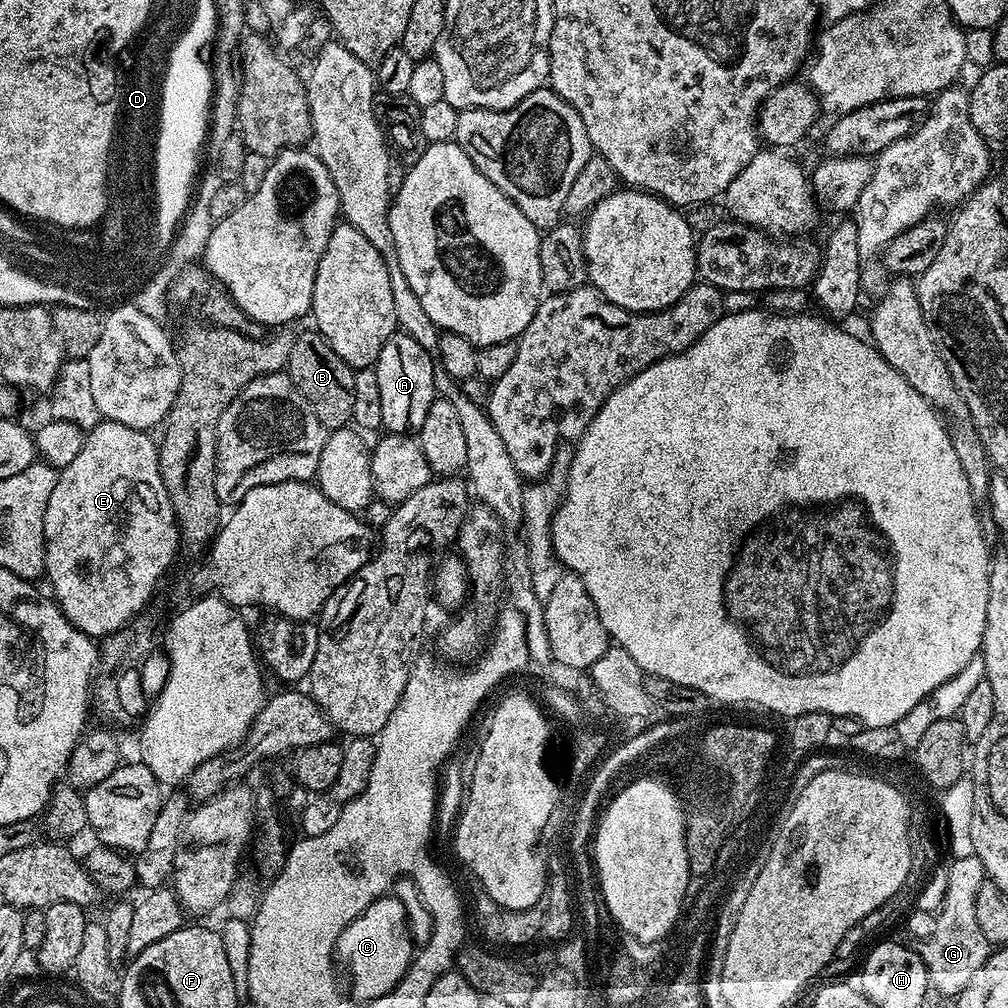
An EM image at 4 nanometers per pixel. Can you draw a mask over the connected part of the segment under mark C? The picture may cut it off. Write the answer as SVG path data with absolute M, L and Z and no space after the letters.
M393 894L376 899L341 932L335 955L346 964L352 984L351 997L359 1003L384 997L401 981L412 964L414 947L406 920L406 906Z

